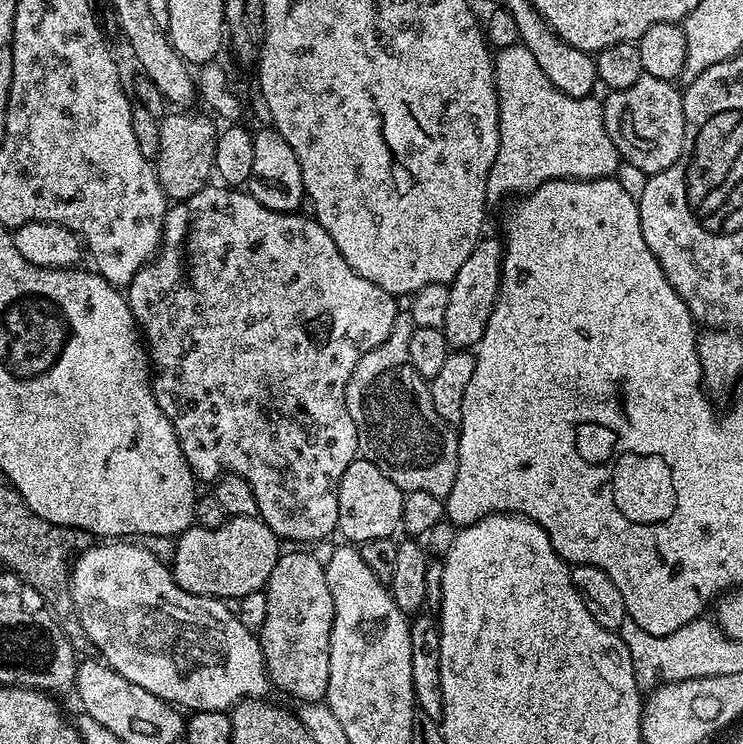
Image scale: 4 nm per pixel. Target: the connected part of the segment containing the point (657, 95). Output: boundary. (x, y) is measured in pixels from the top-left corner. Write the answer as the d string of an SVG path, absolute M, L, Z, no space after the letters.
M645 74L638 78L638 82L634 82L634 86L621 92L609 91L608 97L603 97L606 134L610 134L610 142L618 150L623 163L636 166L647 174L651 174L666 170L678 162L684 149L686 118L684 117L684 97L681 89L679 87L676 89L676 86L671 80L654 78Z

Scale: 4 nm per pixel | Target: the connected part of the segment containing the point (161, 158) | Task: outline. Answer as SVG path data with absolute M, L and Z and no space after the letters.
M176 110L171 114L165 115L160 120L160 133L158 134L158 154L154 161L156 177L162 186L165 196L169 201L175 202L185 200L198 190L209 187L213 179L214 169L212 159L214 158L214 146L216 145L217 125L213 117L208 114L195 116L188 110Z

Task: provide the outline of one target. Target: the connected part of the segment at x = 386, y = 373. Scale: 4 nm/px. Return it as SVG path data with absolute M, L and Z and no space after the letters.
M407 310L397 311L394 318L394 330L390 330L390 338L382 342L382 346L374 346L354 366L350 374L350 382L346 386L346 410L350 410L350 418L354 418L354 426L358 430L359 455L365 460L374 462L394 486L398 486L405 494L414 491L425 491L439 498L446 498L454 486L454 478L458 474L458 432L434 410L434 398L430 398L429 381L419 376L410 362L410 338L417 328Z

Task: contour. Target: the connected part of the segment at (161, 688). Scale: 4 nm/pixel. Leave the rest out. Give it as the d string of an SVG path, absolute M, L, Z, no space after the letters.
M100 542L88 548L76 557L76 563L72 565L72 601L76 607L76 613L80 615L82 628L90 638L93 649L98 653L108 667L113 668L122 678L134 682L134 686L142 686L142 690L150 690L158 698L167 700L181 709L188 708L192 712L223 712L234 708L244 699L261 699L272 688L268 679L268 670L265 666L265 658L262 654L259 637L247 630L242 625L239 615L225 605L221 597L199 596L182 590L182 586L176 584L172 577L172 569L164 564L148 548L143 548L140 542Z

